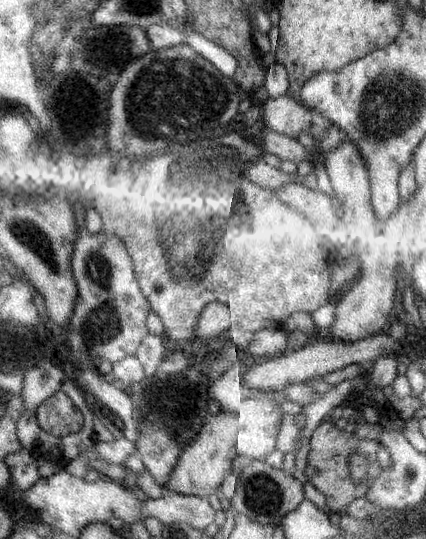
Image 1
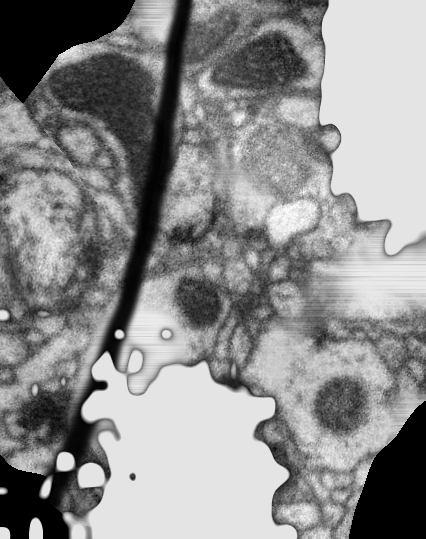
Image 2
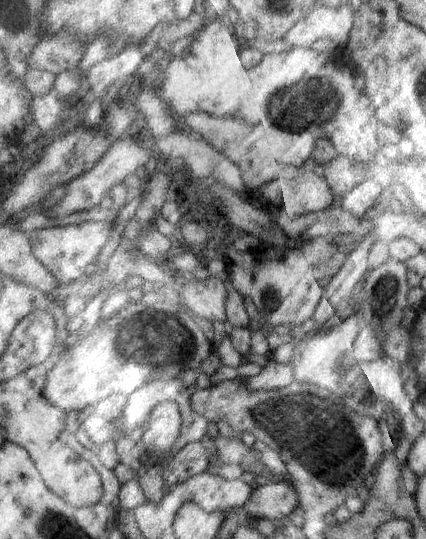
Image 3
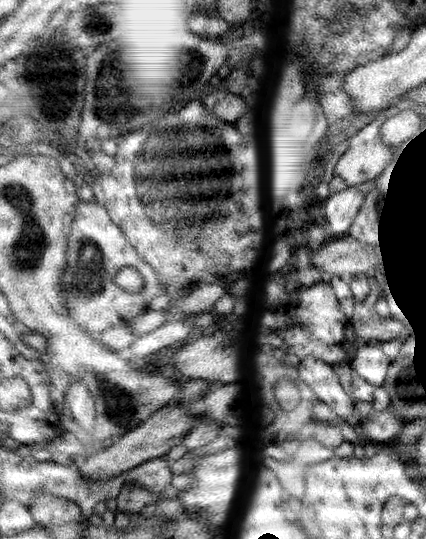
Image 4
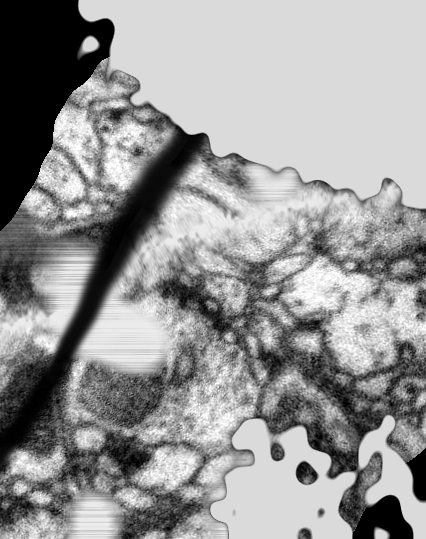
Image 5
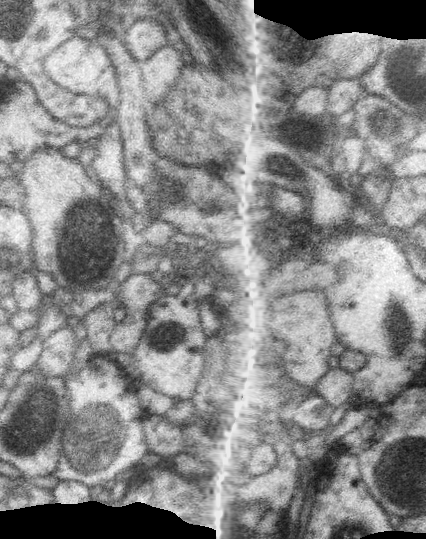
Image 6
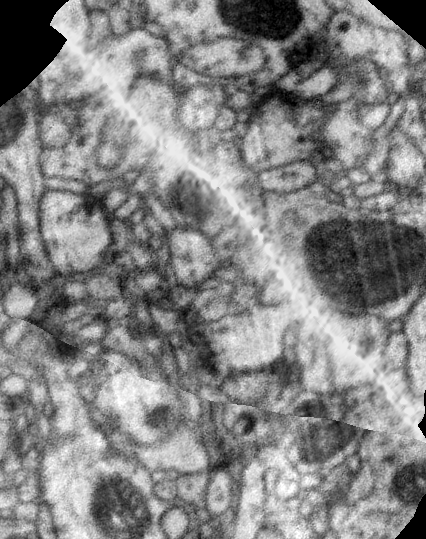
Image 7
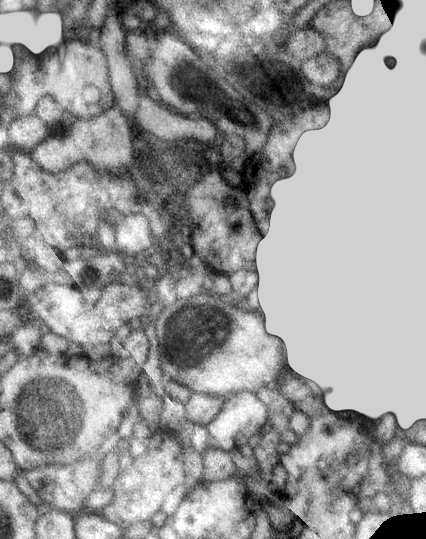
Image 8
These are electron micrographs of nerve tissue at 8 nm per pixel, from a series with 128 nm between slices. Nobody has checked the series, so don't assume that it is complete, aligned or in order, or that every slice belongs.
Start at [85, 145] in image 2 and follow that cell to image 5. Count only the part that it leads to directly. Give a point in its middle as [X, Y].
[39, 205]

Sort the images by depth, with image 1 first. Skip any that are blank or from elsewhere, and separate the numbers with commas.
1, 4, 5, 2, 8, 6, 3, 7

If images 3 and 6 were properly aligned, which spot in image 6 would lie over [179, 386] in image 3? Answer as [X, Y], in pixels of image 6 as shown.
[39, 263]

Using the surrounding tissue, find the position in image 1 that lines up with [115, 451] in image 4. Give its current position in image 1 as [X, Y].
[157, 480]

